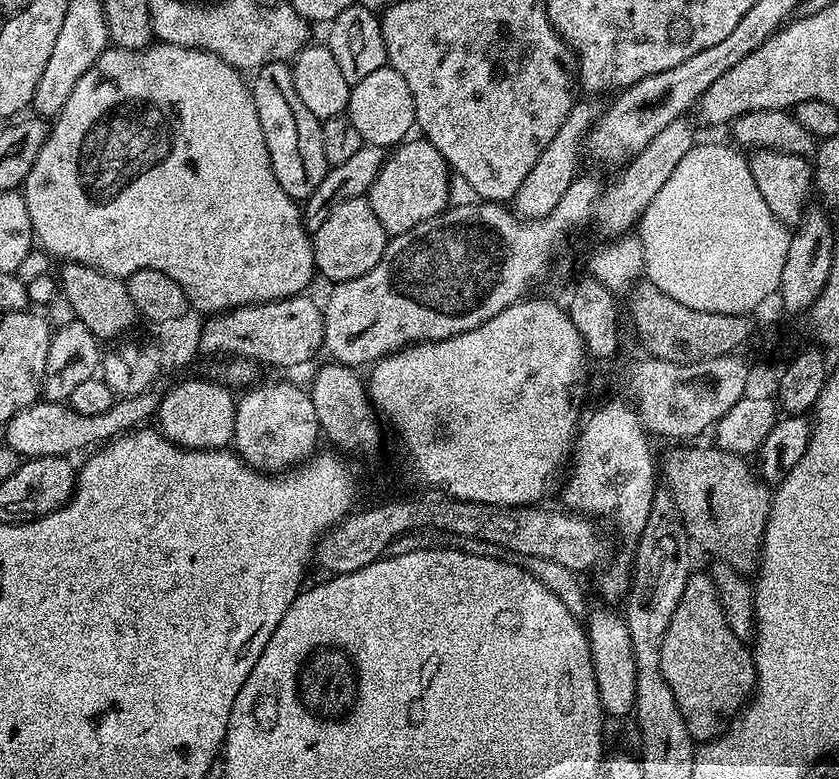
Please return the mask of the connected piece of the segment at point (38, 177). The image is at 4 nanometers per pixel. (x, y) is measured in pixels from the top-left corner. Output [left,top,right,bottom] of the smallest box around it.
[22,42,317,314]

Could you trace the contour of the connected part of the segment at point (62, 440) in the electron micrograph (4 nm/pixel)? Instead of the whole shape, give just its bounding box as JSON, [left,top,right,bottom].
[3,390,160,458]

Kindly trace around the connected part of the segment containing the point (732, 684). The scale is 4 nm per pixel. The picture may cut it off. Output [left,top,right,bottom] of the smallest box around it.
[660,571,756,742]

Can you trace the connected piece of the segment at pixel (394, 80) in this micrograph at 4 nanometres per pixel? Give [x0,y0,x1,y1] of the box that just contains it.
[346,66,416,150]

